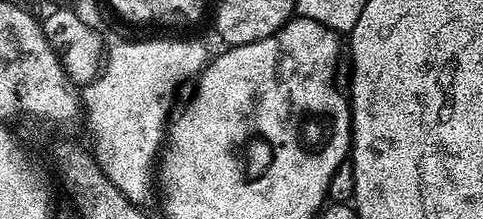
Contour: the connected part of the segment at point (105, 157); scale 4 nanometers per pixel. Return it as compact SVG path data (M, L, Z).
M148 38L145 42L116 42L107 47L103 67L95 79L82 90L82 110L88 113L88 130L96 145L94 157L101 166L110 168L113 179L132 196L148 194L154 182L154 167L164 142L164 129L168 126L168 113L172 101L183 82L195 79L210 61L210 53L196 38Z

